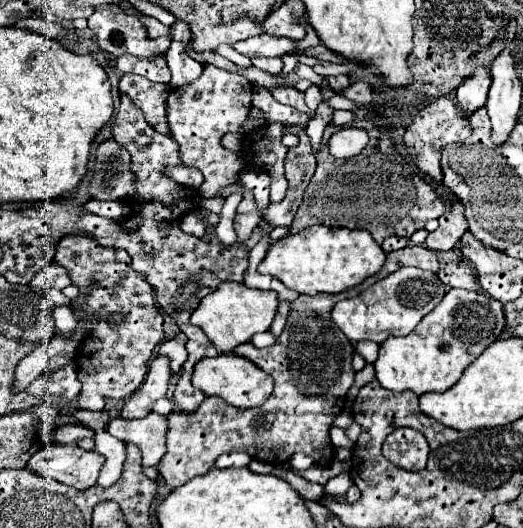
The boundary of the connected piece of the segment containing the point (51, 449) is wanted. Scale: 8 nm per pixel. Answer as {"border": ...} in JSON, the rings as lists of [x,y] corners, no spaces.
{"border":[[[70,443],[42,447],[36,455],[32,455],[28,467],[48,479],[84,491],[98,483],[98,475],[104,463],[104,455],[96,451],[86,451],[76,443]]]}

